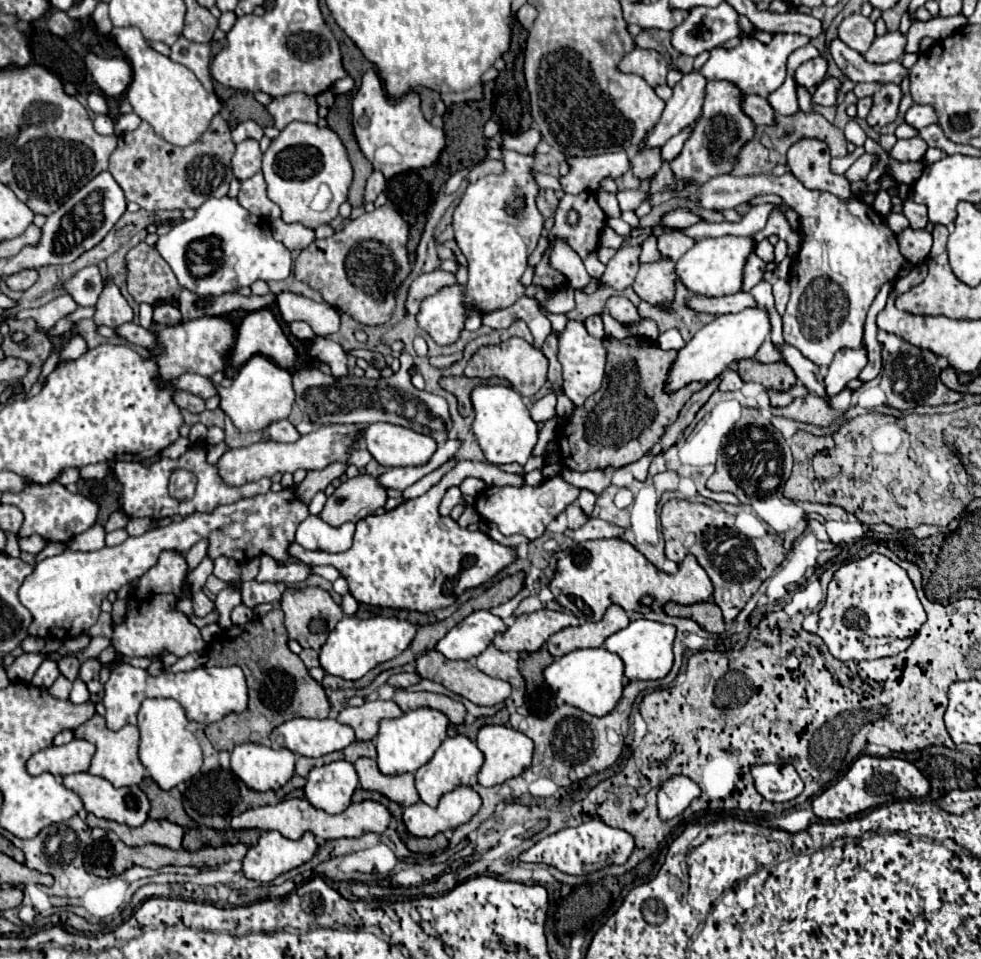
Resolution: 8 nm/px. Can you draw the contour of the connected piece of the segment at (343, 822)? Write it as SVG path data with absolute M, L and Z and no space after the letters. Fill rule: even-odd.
M285 799L277 805L265 805L257 809L247 809L245 813L231 819L233 829L261 829L261 831L279 831L287 839L299 839L305 831L311 831L313 835L329 841L329 839L341 839L341 837L361 837L363 833L383 833L389 825L389 811L377 801L361 801L351 803L343 813L329 815L321 809L315 809L307 799Z

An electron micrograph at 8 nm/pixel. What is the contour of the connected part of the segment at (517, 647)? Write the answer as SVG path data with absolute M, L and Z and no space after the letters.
M541 609L529 615L517 617L517 621L505 631L495 635L495 647L499 651L537 651L549 639L549 635L577 625L575 615L567 615L561 611Z

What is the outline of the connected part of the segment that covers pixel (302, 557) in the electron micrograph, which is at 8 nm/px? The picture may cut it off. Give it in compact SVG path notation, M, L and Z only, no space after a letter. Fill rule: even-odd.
M543 455L543 457L531 457L529 461L527 461L527 465L523 465L523 471L521 473L505 473L505 471L501 471L497 465L489 465L489 463L473 463L473 461L457 461L457 465L449 471L449 473L445 473L445 477L441 479L441 483L437 483L435 487L431 487L425 495L421 495L421 497L417 497L417 499L409 499L409 501L403 501L399 507L395 507L395 509L391 509L391 511L385 511L385 513L381 513L381 515L369 515L369 517L365 517L365 519L361 519L359 523L357 523L357 531L355 531L355 539L353 539L353 545L351 545L351 549L347 549L347 551L343 551L343 553L323 553L323 551L307 551L307 549L303 549L301 545L297 545L295 541L287 547L287 555L289 557L293 557L293 559L297 559L297 561L303 561L303 563L309 563L309 565L333 565L333 567L337 567L339 569L339 573L347 579L347 583L349 583L349 591L351 591L351 595L359 601L359 603L365 603L365 605L379 605L379 607L391 607L391 609L411 609L411 611L419 611L419 613L431 613L431 611L435 611L435 609L443 609L443 607L449 607L449 605L453 605L455 603L455 599L465 591L465 589L471 589L471 587L479 587L481 583L485 583L485 581L489 581L491 577L495 577L503 567L507 567L509 563L513 563L515 561L515 551L513 551L513 547L505 547L505 545L499 545L499 543L495 543L493 539L489 539L485 533L481 533L481 531L469 531L469 529L463 529L463 527L459 527L457 525L457 521L453 521L451 517L443 517L443 515L439 515L439 504L445 495L445 491L451 487L451 485L459 485L465 477L481 477L487 485L515 485L515 487L519 487L519 485L525 485L525 475L527 473L531 473L533 469L537 469L537 467L543 467L543 459L545 459L547 455Z

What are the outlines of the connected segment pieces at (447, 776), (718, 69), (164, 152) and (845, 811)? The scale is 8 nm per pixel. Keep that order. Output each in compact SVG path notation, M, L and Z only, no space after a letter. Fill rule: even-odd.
M465 735L447 737L441 743L441 747L435 751L433 759L415 771L415 787L419 791L421 801L425 801L427 805L435 807L439 803L439 799L447 791L451 791L451 789L455 789L459 785L469 785L471 777L475 777L479 773L481 765L483 765L483 753L475 745L475 741L471 741Z
M777 33L775 39L769 45L763 45L757 41L753 35L741 35L741 41L733 49L725 47L715 47L709 53L707 63L701 67L701 75L707 81L731 81L735 83L743 95L759 95L759 97L769 97L775 89L779 89L785 81L787 75L787 57L807 45L809 39L803 35L791 35L791 33Z
M217 113L207 127L207 133L187 147L175 147L157 133L153 133L149 123L141 123L135 131L119 137L119 147L111 155L109 173L125 191L127 201L137 203L145 211L159 209L197 209L203 201L211 197L223 197L229 191L233 179L231 157L235 153L235 143L231 141L231 131L221 113Z
M863 755L851 765L851 769L845 773L843 779L839 779L835 785L827 787L823 793L819 793L813 799L813 813L825 821L835 821L835 819L845 821L847 817L857 815L859 811L887 805L895 801L895 797L911 799L911 797L925 797L927 793L929 793L929 781L909 761L903 761L899 757Z

